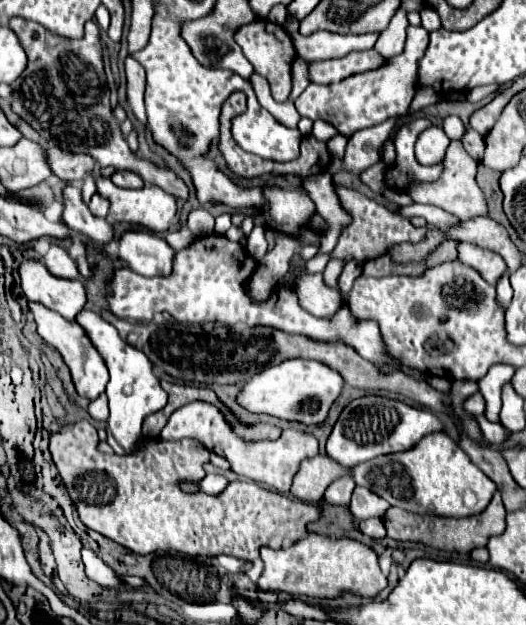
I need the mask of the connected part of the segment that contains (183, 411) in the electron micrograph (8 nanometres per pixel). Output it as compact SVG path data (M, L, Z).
M194 401L194 403L188 403L188 405L176 409L172 413L172 417L168 419L166 427L162 429L160 437L166 439L166 441L184 439L184 437L198 439L206 449L210 449L216 455L228 459L230 465L232 465L232 471L236 475L244 477L245 480L266 485L266 487L270 487L278 493L288 493L290 491L292 479L294 479L302 459L318 455L318 441L312 435L302 433L302 431L294 431L294 429L284 431L282 437L276 439L276 441L244 443L240 437L236 437L232 433L230 425L224 421L220 411L214 405L208 405L208 403L202 403L202 401Z

